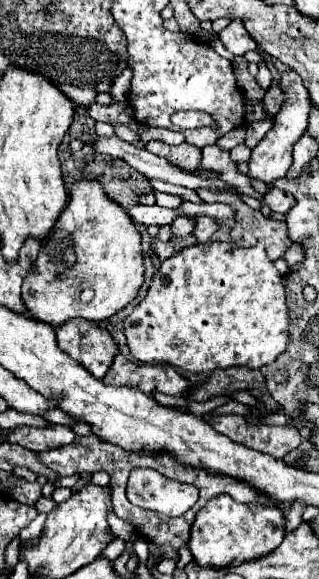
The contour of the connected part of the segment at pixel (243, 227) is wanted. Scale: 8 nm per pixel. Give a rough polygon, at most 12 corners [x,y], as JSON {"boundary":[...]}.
{"boundary":[[197,189],[209,203],[235,211],[231,239],[239,247],[265,245],[277,261],[293,245],[287,225],[251,209],[233,193]]}

